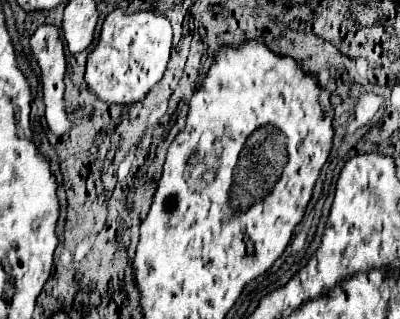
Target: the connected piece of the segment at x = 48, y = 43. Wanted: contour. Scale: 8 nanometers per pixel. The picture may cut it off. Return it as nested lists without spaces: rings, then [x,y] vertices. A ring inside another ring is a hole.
[[[40,26],[32,38],[30,38],[30,56],[38,66],[40,72],[40,84],[42,84],[42,94],[44,94],[44,104],[46,104],[46,120],[48,128],[52,134],[62,136],[70,128],[70,120],[64,112],[64,74],[66,74],[66,62],[64,62],[64,44],[60,40],[58,28],[54,26]]]

